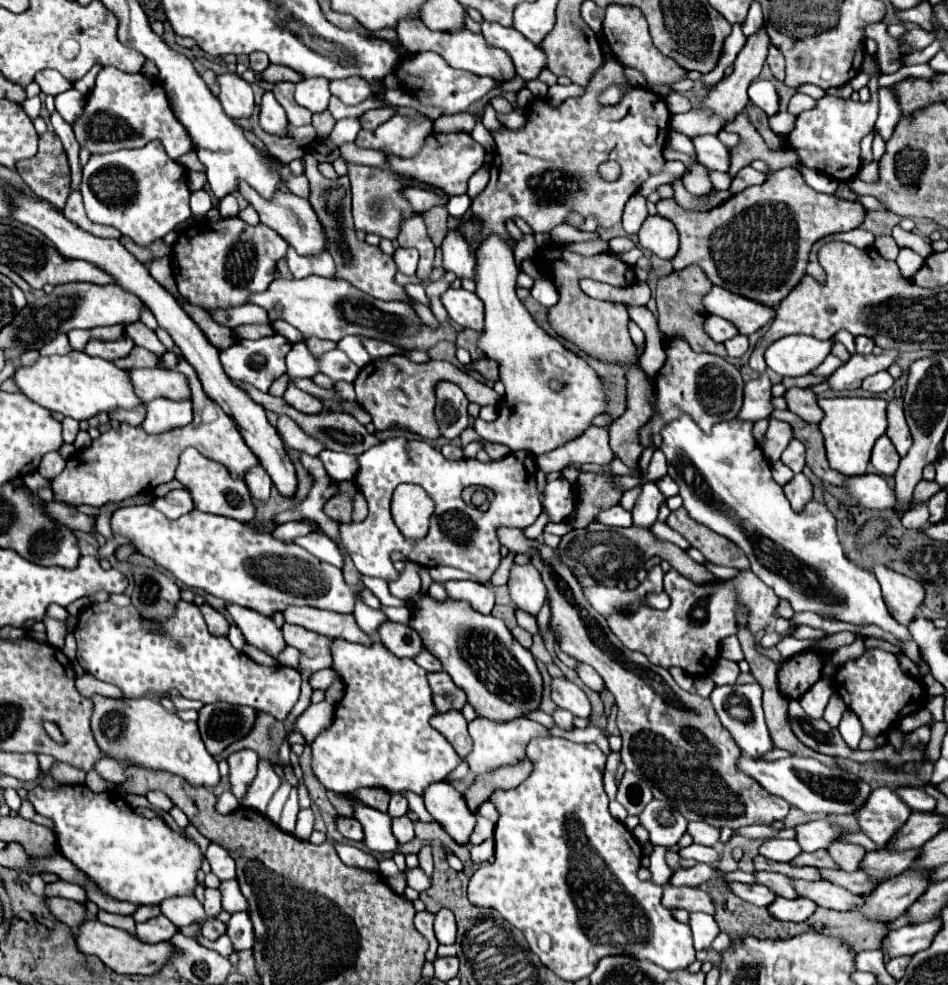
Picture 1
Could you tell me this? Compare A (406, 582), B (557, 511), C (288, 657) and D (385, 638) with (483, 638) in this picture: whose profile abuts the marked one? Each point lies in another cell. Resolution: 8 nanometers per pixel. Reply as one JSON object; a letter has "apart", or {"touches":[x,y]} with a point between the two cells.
{"A":{"touches":[412,595]},"B":"apart","C":"apart","D":{"touches":[417,634]}}

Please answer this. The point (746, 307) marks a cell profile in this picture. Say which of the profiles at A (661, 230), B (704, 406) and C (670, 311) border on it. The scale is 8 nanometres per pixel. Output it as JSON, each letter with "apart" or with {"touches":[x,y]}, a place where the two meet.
{"A":"apart","B":"apart","C":{"touches":[702,301]}}

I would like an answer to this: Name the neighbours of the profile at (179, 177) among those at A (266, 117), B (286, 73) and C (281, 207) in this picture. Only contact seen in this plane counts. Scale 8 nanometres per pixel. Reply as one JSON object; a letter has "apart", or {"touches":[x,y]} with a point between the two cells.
{"A":"apart","B":"apart","C":"apart"}

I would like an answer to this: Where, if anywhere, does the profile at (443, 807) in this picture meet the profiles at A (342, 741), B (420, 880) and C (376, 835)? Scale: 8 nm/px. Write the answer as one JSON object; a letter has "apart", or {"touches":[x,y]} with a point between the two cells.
{"A":{"touches":[431,784]},"B":"apart","C":"apart"}

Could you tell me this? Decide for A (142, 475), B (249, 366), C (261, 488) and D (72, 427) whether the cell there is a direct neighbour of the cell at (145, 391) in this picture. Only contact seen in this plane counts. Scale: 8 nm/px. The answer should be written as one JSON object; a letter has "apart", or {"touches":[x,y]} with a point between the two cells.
{"A":{"touches":[187,381]},"B":"apart","C":"apart","D":"apart"}

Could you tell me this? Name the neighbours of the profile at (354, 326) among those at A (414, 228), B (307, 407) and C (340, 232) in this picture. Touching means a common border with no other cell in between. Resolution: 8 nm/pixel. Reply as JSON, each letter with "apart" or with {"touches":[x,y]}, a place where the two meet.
{"A":"apart","B":"apart","C":{"touches":[370,294]}}

